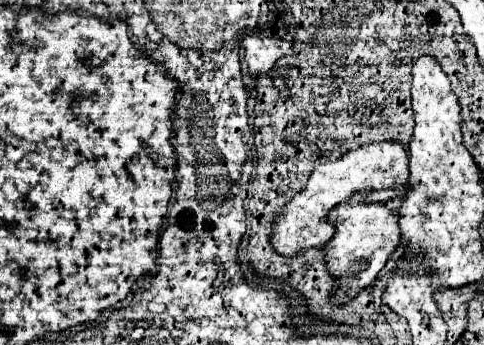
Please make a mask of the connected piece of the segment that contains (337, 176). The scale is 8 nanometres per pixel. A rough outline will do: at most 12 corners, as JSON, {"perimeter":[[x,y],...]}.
{"perimeter":[[401,141],[317,165],[273,225],[281,255],[333,237],[329,209],[353,193],[405,195]]}

